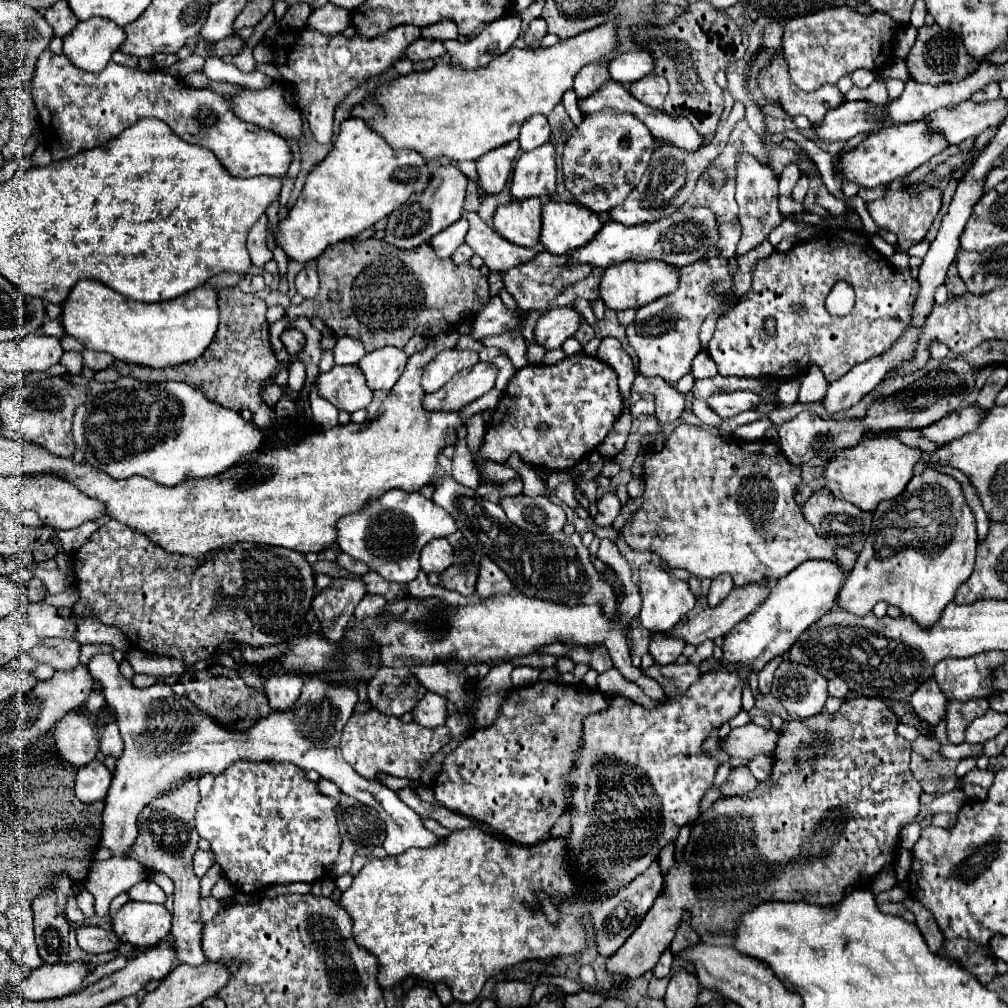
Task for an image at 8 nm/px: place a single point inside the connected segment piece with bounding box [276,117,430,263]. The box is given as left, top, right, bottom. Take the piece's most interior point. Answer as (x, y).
(361, 180)

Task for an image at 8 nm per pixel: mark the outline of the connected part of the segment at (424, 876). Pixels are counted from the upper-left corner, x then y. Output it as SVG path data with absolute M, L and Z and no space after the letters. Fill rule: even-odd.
M470 827L470 829L462 829L462 831L454 831L450 837L446 837L446 841L442 845L436 845L436 847L428 847L428 849L406 849L402 855L394 855L394 857L382 857L382 859L374 859L370 863L366 863L362 867L362 871L354 877L352 885L340 893L340 907L344 907L344 911L352 917L352 935L354 935L354 941L366 949L368 953L372 953L376 959L378 959L378 983L382 989L394 989L398 983L402 983L402 979L406 977L416 977L416 979L422 979L422 981L432 981L432 983L446 983L454 995L454 999L462 1001L462 1003L472 1003L484 983L500 973L502 969L508 969L516 963L522 963L522 961L540 961L540 959L550 959L550 957L556 957L556 955L574 955L578 951L582 951L586 947L586 935L584 935L584 929L582 929L582 921L572 917L572 915L564 915L560 913L560 925L558 927L552 927L544 913L542 913L542 907L536 899L536 891L546 891L554 903L558 903L564 895L562 893L570 893L574 891L572 889L572 879L566 879L564 875L564 869L566 869L566 849L564 849L564 843L566 839L548 839L548 841L542 841L538 845L532 845L532 847L520 847L520 845L512 845L508 841L500 841L492 835L486 835L482 833L480 829L476 827Z

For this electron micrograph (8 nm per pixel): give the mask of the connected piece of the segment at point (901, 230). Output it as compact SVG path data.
M894 181L890 185L890 189L886 191L886 197L872 201L868 205L868 211L870 211L872 219L876 221L876 225L880 229L896 233L898 235L898 247L902 251L908 251L908 247L912 247L914 243L922 241L926 237L926 233L928 233L940 205L942 205L942 193L938 189L922 191L922 197L912 197L900 181Z

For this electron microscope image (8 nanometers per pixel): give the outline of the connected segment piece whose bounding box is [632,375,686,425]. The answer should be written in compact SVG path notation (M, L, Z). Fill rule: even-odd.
M638 375L632 383L632 391L654 395L654 401L656 401L656 413L654 415L656 415L660 425L676 421L686 407L684 395L678 393L672 385L668 385L666 381L658 379L658 377L656 379L646 379L646 377Z

